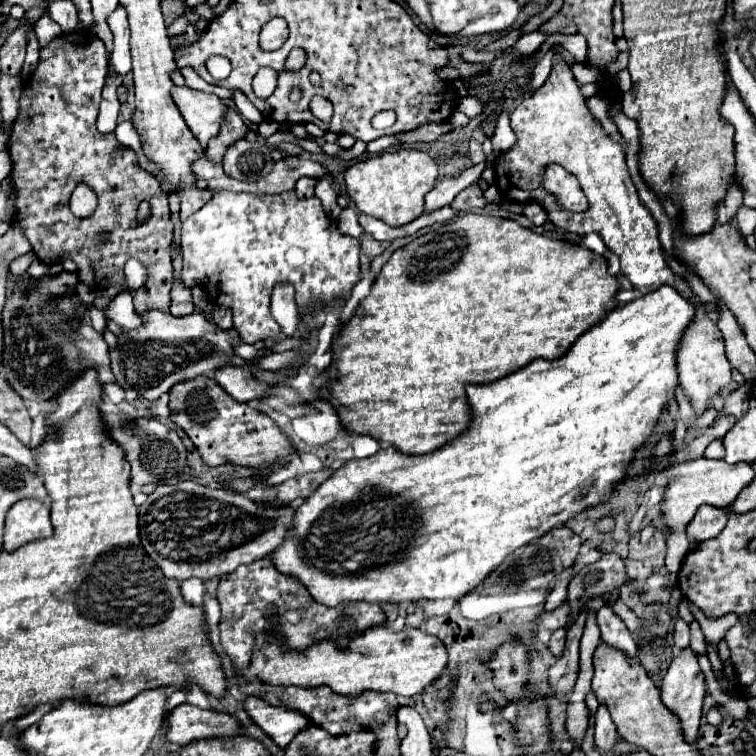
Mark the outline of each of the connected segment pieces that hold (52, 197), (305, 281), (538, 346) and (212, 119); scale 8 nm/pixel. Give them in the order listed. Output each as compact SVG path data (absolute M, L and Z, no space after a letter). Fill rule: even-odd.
M76 31L76 33L68 33L68 39L62 35L62 37L58 37L56 41L52 41L54 45L62 45L58 48L52 49L52 53L50 55L42 55L40 57L40 62L37 69L32 73L31 79L27 83L26 88L26 80L24 81L24 87L19 99L19 113L18 119L16 119L16 123L14 123L14 131L12 131L12 135L10 135L10 141L8 141L8 151L10 151L10 159L12 159L12 163L14 163L14 167L12 167L12 177L14 177L14 193L16 193L16 211L18 211L18 215L16 215L16 219L20 221L20 225L24 227L24 231L26 231L26 237L28 237L28 241L32 243L32 249L36 251L36 257L42 261L42 263L46 263L46 265L56 265L56 263L62 263L62 261L66 261L68 257L78 265L78 277L80 277L80 281L86 285L86 287L90 287L94 293L102 293L102 291L106 291L108 287L114 287L114 285L120 285L120 287L124 287L124 281L126 281L126 275L124 275L124 263L128 261L128 259L138 259L138 261L142 261L142 265L146 267L146 271L148 271L148 279L146 279L146 283L140 287L140 289L132 289L130 291L130 295L134 297L134 307L136 307L136 311L138 313L148 313L148 311L152 311L152 309L158 309L158 311L168 311L170 309L170 285L172 285L172 257L170 257L170 241L172 241L172 223L170 223L170 211L168 211L168 193L160 187L160 183L158 183L158 179L154 177L154 175L150 175L148 171L144 171L140 165L138 165L138 157L136 157L136 153L130 149L130 147L124 147L124 145L118 145L118 141L116 141L116 137L114 135L102 135L102 133L98 133L96 131L96 118L98 116L98 109L100 106L100 102L102 101L102 91L104 88L104 79L106 79L106 73L108 73L108 53L106 53L106 49L104 49L104 43L96 37L96 35L92 35L90 31ZM78 181L84 181L84 183L88 183L94 191L96 191L96 195L98 195L98 207L96 207L96 211L94 211L94 215L92 217L86 217L86 219L78 219L78 217L74 217L72 215L72 211L70 211L70 207L68 207L68 201L70 201L70 195L72 195L72 191L74 191L74 187L76 187L76 183ZM156 195L156 205L154 205L154 211L150 213L150 217L146 219L146 225L140 225L140 223L136 223L136 209L138 209L138 203L140 201L148 201L148 199L152 199ZM100 231L108 231L110 233L110 239L108 239L108 243L104 245L104 247L100 247L100 255L102 257L98 257L98 259L92 259L90 257L90 237L94 237L96 233L100 233Z
M228 191L212 195L212 199L202 209L198 209L194 215L190 215L184 221L184 225L182 225L182 257L184 257L184 267L182 267L182 275L180 277L182 277L184 285L192 287L194 283L198 283L198 285L202 285L210 293L210 297L218 305L230 307L236 331L240 333L242 341L246 341L250 345L254 345L256 341L276 339L282 333L280 325L270 317L270 309L268 309L270 307L270 295L272 295L272 289L276 287L276 283L290 283L290 285L294 285L294 289L296 289L296 305L298 307L306 307L312 301L328 301L328 299L336 299L336 297L338 299L348 299L352 295L352 287L362 277L362 273L360 273L360 239L342 235L338 225L336 225L336 221L322 209L320 199L316 199L316 197L298 199L294 191L286 191L286 193L280 193L280 195L264 195L264 197L258 197L258 195L252 195L252 193L228 193Z
M462 215L452 223L446 223L436 231L430 231L414 239L412 243L396 249L390 261L382 267L378 279L372 285L370 295L358 305L350 321L344 323L344 329L340 333L340 343L334 349L332 357L334 357L336 381L328 385L328 389L332 391L332 405L338 409L342 423L354 433L364 433L364 435L372 435L376 439L388 441L396 445L396 449L408 455L432 453L434 449L440 449L442 445L450 443L470 427L472 411L464 389L468 383L472 385L492 383L512 371L526 367L530 361L538 357L542 359L562 357L584 331L588 331L592 325L602 321L610 313L610 309L618 307L616 295L618 295L618 279L608 273L608 261L604 259L604 255L598 255L572 241L538 235L532 229L518 225L514 219L488 217L488 215Z
M174 87L172 99L194 137L202 147L206 147L208 141L220 133L220 127L228 113L228 105L216 95L194 91L190 87Z

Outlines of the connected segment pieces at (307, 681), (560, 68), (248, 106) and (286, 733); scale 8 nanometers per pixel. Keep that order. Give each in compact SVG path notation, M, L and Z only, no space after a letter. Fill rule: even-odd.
M372 627L364 635L350 641L348 647L336 649L330 641L320 641L304 653L284 651L276 639L258 635L252 665L240 675L246 679L262 679L270 685L298 685L298 687L318 687L328 685L338 695L354 697L366 689L372 691L392 691L396 695L412 697L422 693L432 685L444 671L448 653L444 643L420 629L404 627L402 631L392 631L390 627Z
M558 63L546 83L532 95L524 97L514 109L510 125L516 131L516 145L498 155L496 159L496 185L502 197L510 201L536 201L548 211L548 219L576 235L586 235L596 231L602 235L608 249L620 257L620 271L630 279L630 283L644 295L660 285L672 285L692 297L690 287L682 277L678 277L666 263L662 247L658 241L658 225L650 211L640 203L636 187L630 179L624 147L612 141L600 123L586 109L586 97L582 97L578 83L568 67L568 63ZM550 163L558 163L568 169L580 183L584 195L588 195L588 209L582 213L572 213L558 205L558 199L548 193L544 185L544 171Z
M232 91L232 101L236 105L236 109L250 121L250 123L260 123L264 117L256 113L256 107L248 101L248 97L242 91Z
M248 697L244 701L244 709L254 719L254 723L260 725L264 733L270 735L282 749L296 737L296 733L300 733L310 725L308 717L304 719L302 713L292 709L272 707L266 701L260 701L258 697Z

